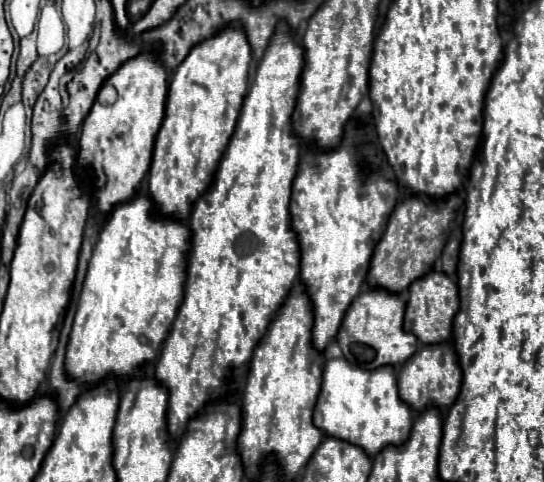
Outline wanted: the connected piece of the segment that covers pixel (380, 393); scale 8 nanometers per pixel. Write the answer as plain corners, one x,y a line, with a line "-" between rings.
345,358
327,360
323,366
323,390
315,406
315,426
333,438
355,442
367,454
375,454
383,442
403,442
411,432
413,410
399,398
397,374
393,366
365,370

